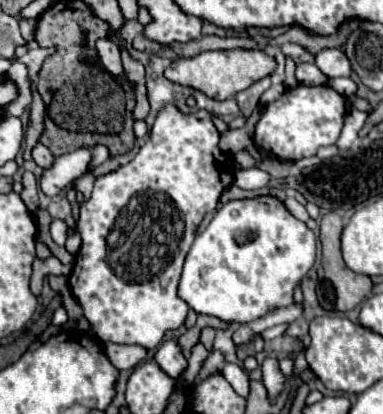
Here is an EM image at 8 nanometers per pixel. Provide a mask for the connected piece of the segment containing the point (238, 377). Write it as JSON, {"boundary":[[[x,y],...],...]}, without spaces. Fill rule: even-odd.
{"boundary":[[[227,362],[221,374],[225,376],[225,380],[233,386],[233,390],[235,390],[239,396],[243,396],[243,398],[249,396],[249,376],[247,376],[247,372],[245,372],[241,366]]]}

